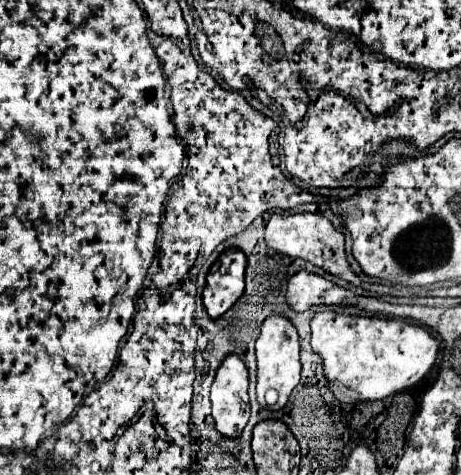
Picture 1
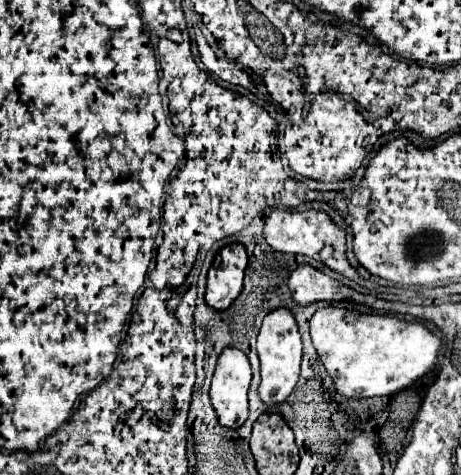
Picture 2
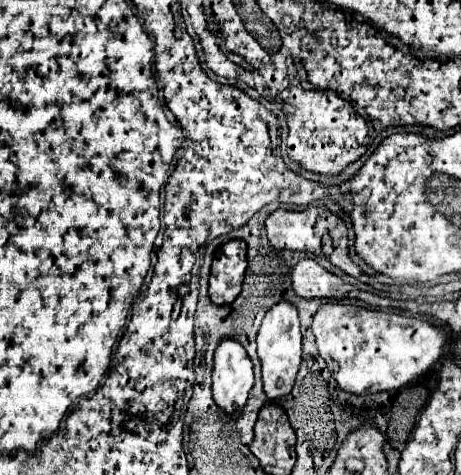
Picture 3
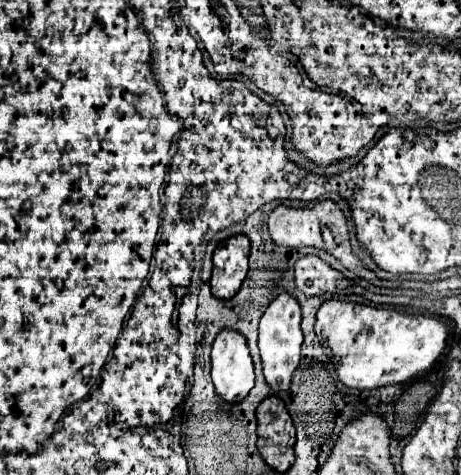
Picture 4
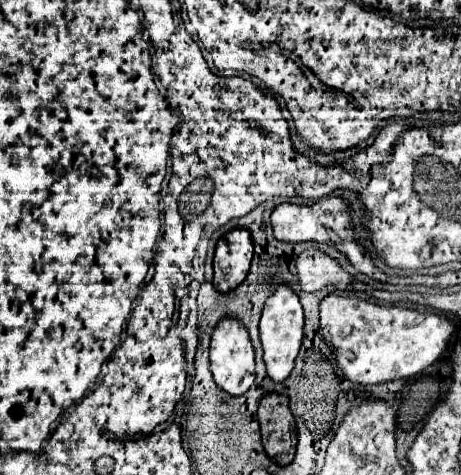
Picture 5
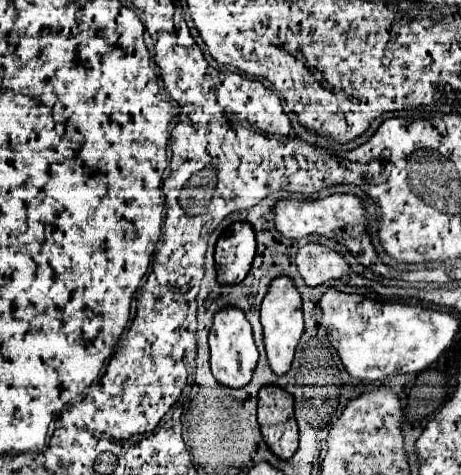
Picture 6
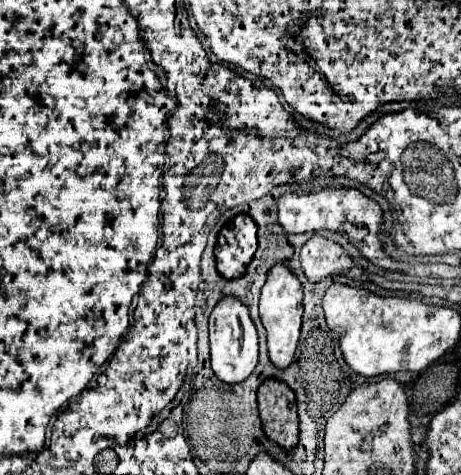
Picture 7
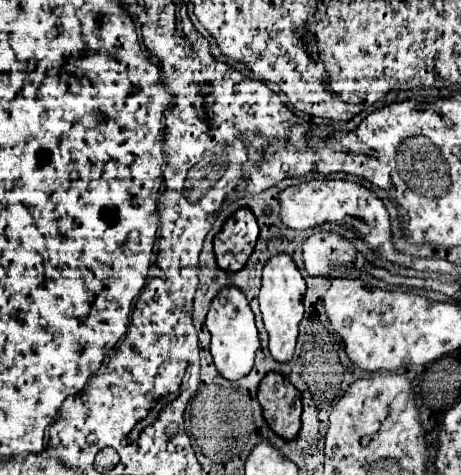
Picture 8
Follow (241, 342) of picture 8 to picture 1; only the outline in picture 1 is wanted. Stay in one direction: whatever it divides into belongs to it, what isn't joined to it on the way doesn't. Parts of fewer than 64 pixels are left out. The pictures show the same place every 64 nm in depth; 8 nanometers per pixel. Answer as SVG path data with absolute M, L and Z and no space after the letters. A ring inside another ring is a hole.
M228 354L212 382L210 390L212 418L216 430L224 436L236 438L250 418L248 404L248 368L238 354Z

